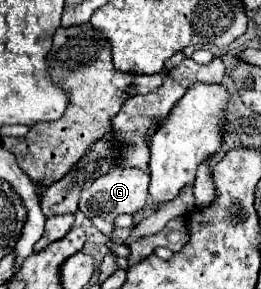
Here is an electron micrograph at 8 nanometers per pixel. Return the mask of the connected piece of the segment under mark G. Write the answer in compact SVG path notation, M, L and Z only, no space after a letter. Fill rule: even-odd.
M113 168L111 172L97 178L87 190L81 192L79 212L83 212L99 232L103 232L105 236L111 236L111 232L115 230L113 222L115 222L117 216L135 214L135 212L145 208L145 204L147 204L147 188L149 188L149 174L145 174L145 172L137 170L137 168L133 168L133 170Z

